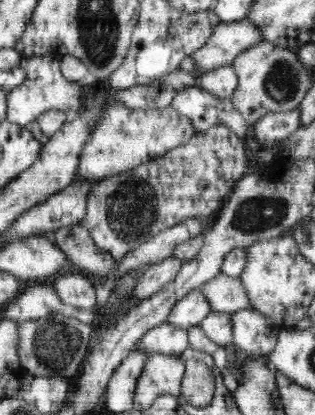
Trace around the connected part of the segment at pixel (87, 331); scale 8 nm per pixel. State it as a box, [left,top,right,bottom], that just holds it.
[17,313,92,378]

